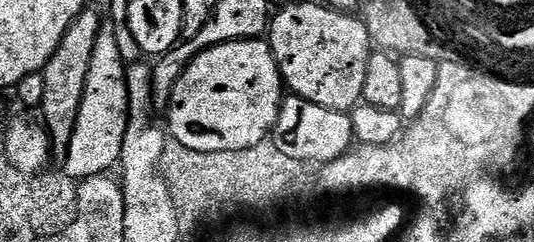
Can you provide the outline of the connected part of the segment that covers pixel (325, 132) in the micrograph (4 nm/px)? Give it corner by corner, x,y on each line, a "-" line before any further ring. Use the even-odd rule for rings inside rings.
288,96
279,108
279,118
273,130
273,140
281,152
298,161
322,163
336,161
350,153
356,144
356,135
352,118
346,113
309,103
303,97

